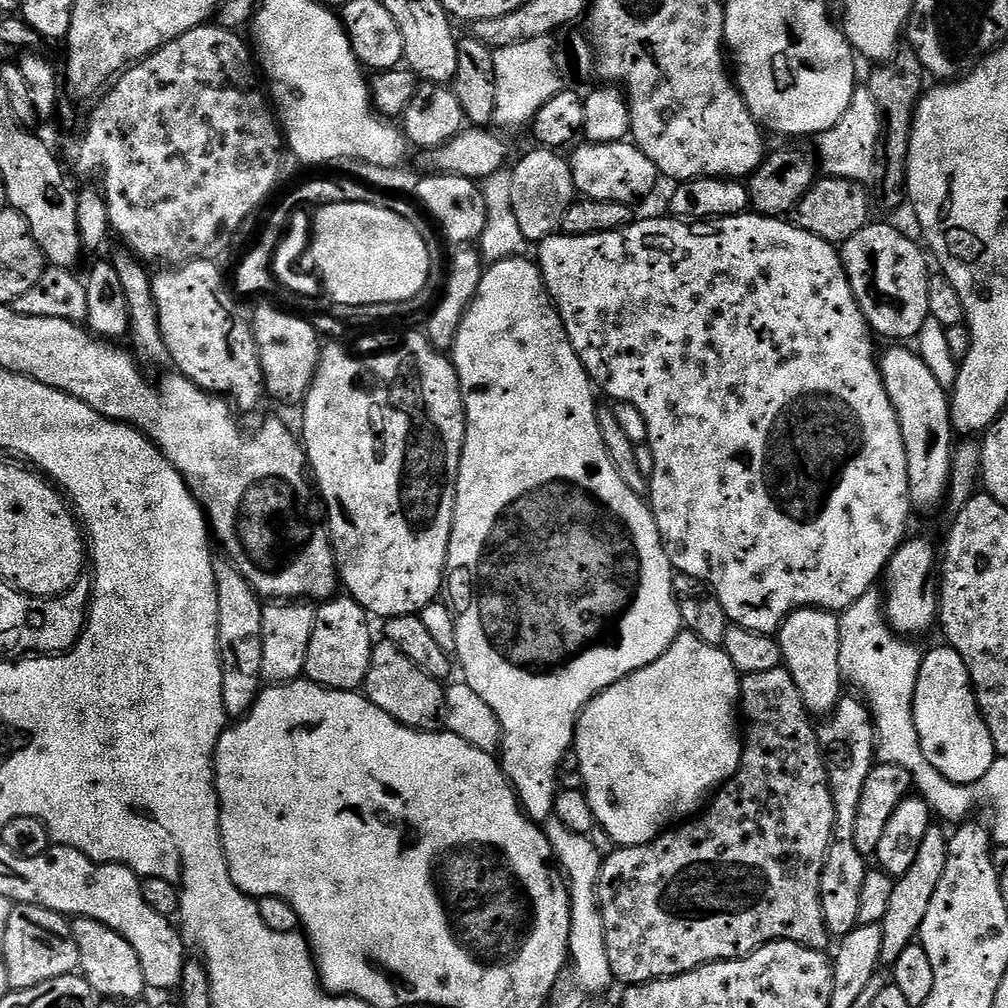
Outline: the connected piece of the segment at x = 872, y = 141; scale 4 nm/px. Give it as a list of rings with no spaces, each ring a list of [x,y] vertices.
[[[857,87],[846,114],[842,114],[842,118],[838,118],[838,122],[830,130],[819,133],[814,143],[816,143],[814,152],[818,157],[818,168],[824,176],[861,182],[873,179],[878,146],[878,106],[874,106],[874,98],[868,93],[867,87]]]

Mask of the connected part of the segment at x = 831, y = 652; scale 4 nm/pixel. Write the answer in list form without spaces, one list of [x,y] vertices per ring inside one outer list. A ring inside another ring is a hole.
[[[800,608],[784,619],[778,633],[782,664],[788,669],[809,713],[827,717],[842,695],[840,674],[840,617],[826,608]]]

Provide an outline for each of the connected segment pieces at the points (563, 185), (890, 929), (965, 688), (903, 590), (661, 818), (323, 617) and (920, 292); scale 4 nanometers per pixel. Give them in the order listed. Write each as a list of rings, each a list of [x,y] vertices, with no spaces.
[[[543,146],[533,149],[517,162],[516,168],[511,169],[510,202],[522,234],[529,242],[539,242],[557,235],[562,218],[578,199],[578,193],[572,177],[572,165],[565,157],[564,160],[560,157],[563,155],[559,151]]]
[[[939,826],[929,828],[926,838],[922,838],[922,846],[918,849],[918,858],[914,858],[914,866],[906,870],[906,874],[896,880],[894,895],[890,897],[890,906],[886,909],[886,918],[879,924],[882,930],[882,954],[880,963],[884,966],[895,964],[898,954],[906,950],[920,935],[922,918],[926,918],[926,909],[930,907],[930,898],[934,898],[934,890],[938,890],[938,882],[942,882],[942,870],[946,870],[948,861],[949,837]]]
[[[947,646],[932,648],[923,653],[920,662],[920,673],[914,694],[914,726],[918,730],[918,738],[922,742],[922,754],[926,754],[926,762],[938,770],[950,782],[955,784],[976,784],[990,770],[996,761],[994,738],[990,738],[990,730],[984,721],[984,715],[976,704],[976,692],[972,688],[972,679],[966,670],[966,662],[962,662],[962,654]]]
[[[911,540],[901,544],[888,563],[888,596],[886,592],[882,604],[892,631],[905,638],[916,638],[919,632],[926,631],[931,624],[933,627],[938,620],[938,588],[934,583],[938,572],[938,548],[924,540]]]
[[[685,631],[677,636],[676,641],[666,650],[666,654],[650,662],[650,666],[622,678],[617,684],[607,688],[605,692],[599,692],[584,707],[584,713],[580,716],[580,721],[576,723],[574,737],[574,757],[576,756],[577,762],[580,763],[580,776],[584,779],[582,792],[593,812],[595,823],[605,828],[606,833],[610,834],[617,846],[633,848],[639,844],[648,844],[661,832],[671,829],[677,822],[684,822],[695,817],[709,803],[713,793],[727,784],[738,770],[740,755],[744,752],[742,724],[738,719],[738,709],[741,707],[740,677],[741,673],[737,672],[734,662],[730,662],[723,647],[702,642],[702,638],[698,638],[690,631]]]
[[[347,594],[323,601],[316,608],[314,634],[310,634],[310,650],[306,650],[304,676],[314,684],[321,684],[323,688],[333,688],[339,692],[363,689],[374,647],[368,620],[370,621],[369,613]]]
[[[870,222],[842,246],[844,269],[848,275],[850,286],[854,290],[854,298],[858,302],[866,322],[872,327],[873,333],[877,337],[885,336],[888,342],[915,341],[922,326],[930,318],[928,314],[930,310],[929,257],[926,255],[925,249],[919,243],[917,244],[910,237],[903,236],[898,229],[891,228],[888,224]]]

